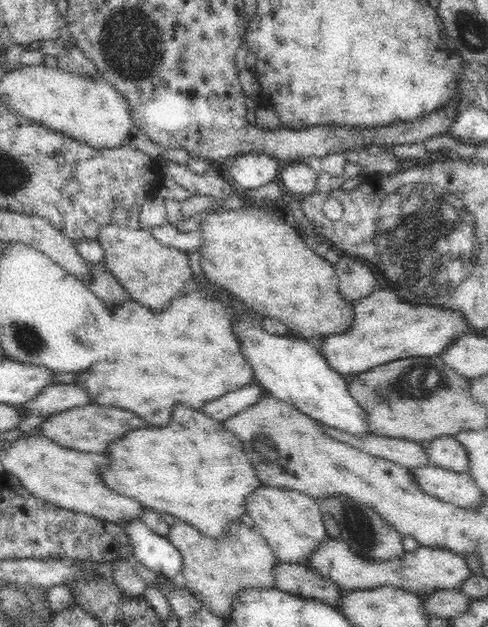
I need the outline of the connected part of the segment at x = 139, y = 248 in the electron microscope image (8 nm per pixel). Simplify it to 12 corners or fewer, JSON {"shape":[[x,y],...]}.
{"shape":[[99,227],[105,269],[136,303],[189,291],[190,253],[148,229]]}

